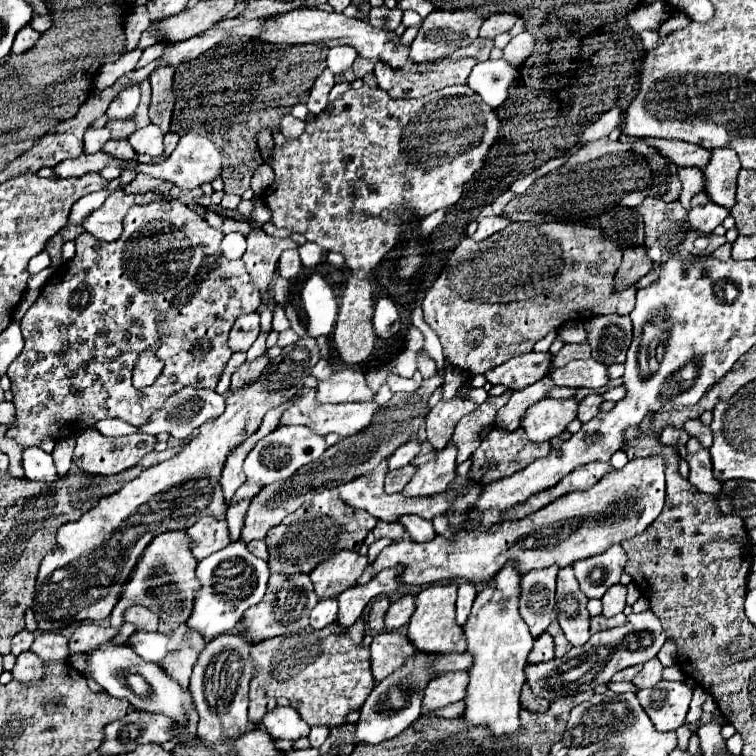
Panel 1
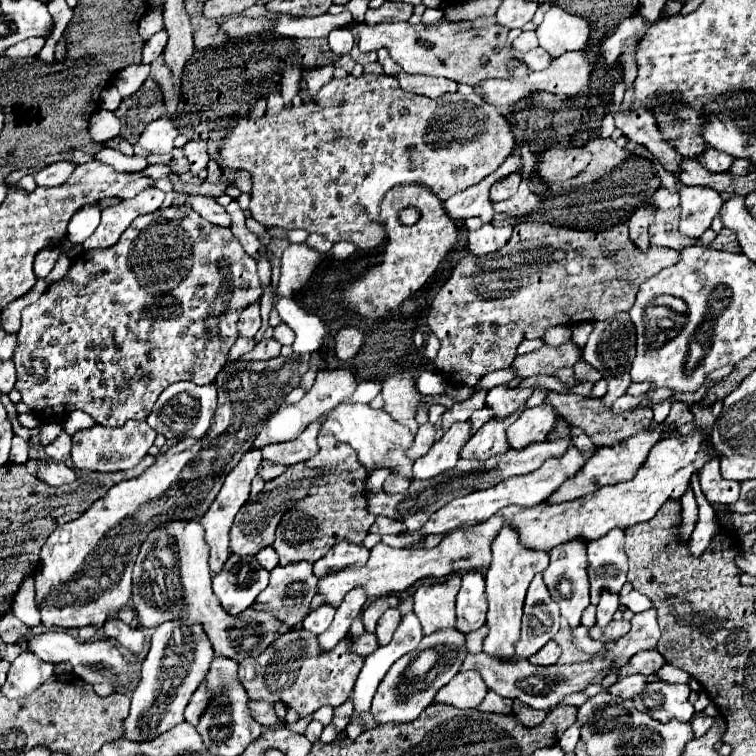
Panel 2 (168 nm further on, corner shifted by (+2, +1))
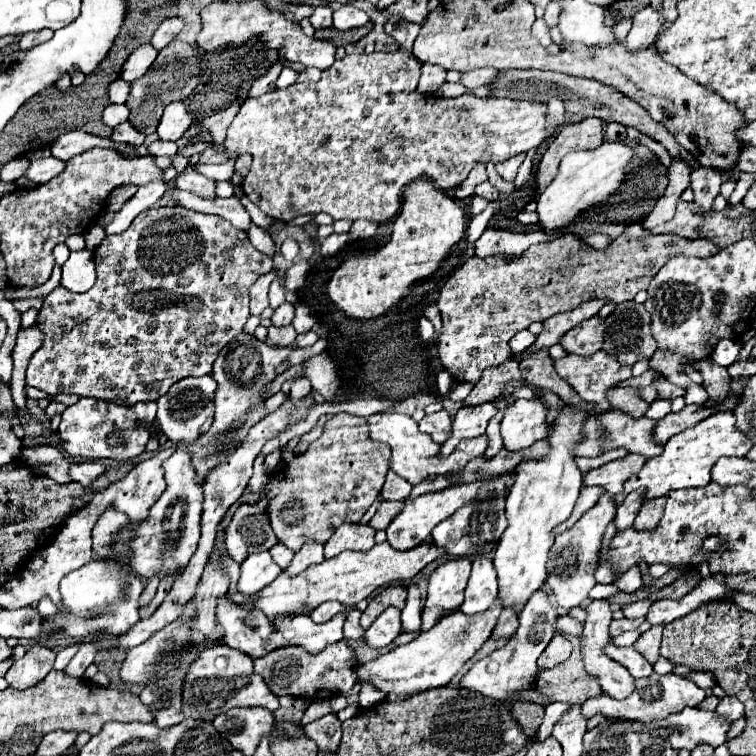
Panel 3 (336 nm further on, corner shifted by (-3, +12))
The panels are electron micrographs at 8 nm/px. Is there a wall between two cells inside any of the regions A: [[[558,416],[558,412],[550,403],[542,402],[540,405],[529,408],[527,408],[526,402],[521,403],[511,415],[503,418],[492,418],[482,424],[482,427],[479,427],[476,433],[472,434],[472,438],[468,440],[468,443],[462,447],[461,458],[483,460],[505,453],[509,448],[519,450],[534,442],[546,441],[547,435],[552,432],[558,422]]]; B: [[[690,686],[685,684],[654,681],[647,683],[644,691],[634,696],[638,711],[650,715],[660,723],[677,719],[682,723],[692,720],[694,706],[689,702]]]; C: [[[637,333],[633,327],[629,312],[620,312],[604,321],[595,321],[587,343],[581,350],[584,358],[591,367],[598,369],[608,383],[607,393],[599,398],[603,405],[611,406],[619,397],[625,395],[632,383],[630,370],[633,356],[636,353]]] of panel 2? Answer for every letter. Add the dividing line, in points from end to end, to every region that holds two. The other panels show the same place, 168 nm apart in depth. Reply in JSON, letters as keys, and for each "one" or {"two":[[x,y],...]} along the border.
{"A":{"two":[[526,408],[506,428],[506,438],[510,447]]},"B":"one","C":"one"}

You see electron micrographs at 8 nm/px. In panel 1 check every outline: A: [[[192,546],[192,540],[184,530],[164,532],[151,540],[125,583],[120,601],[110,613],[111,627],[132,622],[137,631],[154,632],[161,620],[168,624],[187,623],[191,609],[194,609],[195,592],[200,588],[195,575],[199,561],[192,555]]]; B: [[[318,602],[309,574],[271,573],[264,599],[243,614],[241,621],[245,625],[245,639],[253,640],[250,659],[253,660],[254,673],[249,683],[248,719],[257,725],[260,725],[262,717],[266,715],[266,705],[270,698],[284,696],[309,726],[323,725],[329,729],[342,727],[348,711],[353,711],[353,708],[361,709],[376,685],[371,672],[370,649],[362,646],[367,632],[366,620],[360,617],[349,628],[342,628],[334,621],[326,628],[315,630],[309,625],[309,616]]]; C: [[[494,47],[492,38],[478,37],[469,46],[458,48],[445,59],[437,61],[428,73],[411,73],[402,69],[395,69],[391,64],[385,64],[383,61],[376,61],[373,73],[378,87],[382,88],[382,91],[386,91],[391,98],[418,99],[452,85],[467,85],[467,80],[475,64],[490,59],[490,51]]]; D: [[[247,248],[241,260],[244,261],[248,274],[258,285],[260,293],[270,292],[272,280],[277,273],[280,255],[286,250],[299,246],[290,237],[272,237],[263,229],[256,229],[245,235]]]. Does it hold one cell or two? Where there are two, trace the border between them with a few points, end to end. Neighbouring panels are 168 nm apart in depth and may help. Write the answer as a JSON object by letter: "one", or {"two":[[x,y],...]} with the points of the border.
{"A":{"two":[[159,620],[157,615],[147,607],[131,605],[123,613],[122,617],[125,621]]},"B":{"two":[[309,625],[305,625],[290,633],[273,635],[253,643]]},"C":{"two":[[446,58],[455,60],[460,57],[473,57],[477,61]]},"D":"one"}

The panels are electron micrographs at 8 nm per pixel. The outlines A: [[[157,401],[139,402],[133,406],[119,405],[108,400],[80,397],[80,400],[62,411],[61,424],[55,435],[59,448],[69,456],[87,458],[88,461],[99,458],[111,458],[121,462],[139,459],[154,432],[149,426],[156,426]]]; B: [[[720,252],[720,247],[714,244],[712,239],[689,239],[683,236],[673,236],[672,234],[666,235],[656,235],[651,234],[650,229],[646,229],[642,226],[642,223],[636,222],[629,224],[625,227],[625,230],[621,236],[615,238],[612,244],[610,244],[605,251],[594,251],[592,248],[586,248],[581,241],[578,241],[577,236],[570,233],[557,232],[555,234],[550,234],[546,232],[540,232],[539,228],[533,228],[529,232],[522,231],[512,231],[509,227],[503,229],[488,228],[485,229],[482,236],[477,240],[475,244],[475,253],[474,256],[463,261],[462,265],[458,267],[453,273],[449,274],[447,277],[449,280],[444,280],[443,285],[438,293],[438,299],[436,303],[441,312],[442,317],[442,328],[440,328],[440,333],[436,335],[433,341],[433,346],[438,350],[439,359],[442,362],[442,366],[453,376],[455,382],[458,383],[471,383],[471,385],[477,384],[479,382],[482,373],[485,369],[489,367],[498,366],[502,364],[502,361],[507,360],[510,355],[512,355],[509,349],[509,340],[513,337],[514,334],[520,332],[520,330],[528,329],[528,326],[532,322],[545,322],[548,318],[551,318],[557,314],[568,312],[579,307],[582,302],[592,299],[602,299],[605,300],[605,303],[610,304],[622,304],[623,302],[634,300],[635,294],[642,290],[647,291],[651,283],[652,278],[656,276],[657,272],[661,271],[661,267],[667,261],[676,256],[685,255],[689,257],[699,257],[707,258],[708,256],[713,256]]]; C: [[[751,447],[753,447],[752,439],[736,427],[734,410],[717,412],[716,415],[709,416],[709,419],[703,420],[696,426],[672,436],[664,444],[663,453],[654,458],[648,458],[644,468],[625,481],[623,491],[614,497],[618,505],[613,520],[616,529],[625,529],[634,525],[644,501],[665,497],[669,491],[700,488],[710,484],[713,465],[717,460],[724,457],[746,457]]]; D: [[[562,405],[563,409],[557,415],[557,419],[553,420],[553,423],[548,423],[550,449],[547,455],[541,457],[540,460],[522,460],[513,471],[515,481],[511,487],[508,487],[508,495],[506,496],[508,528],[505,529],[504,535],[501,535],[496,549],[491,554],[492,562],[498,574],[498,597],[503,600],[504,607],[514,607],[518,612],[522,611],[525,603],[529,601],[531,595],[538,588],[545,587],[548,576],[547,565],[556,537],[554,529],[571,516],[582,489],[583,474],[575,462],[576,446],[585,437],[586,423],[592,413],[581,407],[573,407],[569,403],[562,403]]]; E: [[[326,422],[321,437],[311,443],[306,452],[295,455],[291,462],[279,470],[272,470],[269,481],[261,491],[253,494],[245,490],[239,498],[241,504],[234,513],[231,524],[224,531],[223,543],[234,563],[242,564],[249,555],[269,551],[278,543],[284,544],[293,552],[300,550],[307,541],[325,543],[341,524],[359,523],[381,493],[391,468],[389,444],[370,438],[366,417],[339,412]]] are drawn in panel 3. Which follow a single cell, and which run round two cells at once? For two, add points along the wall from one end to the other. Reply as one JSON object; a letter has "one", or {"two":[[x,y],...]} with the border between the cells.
{"A":"one","B":{"two":[[563,233],[530,246],[518,258],[474,255]]},"C":{"two":[[644,500],[645,489],[639,487],[631,491],[619,505]]},"D":"one","E":{"two":[[241,504],[258,502],[263,497],[266,501],[265,514],[269,526],[279,542]]}}

